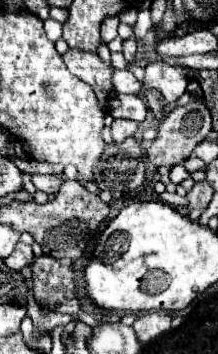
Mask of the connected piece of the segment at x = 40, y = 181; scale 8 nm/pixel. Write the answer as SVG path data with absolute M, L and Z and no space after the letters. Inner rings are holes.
M33 174L33 184L37 190L43 190L45 194L57 194L57 190L61 188L61 182L65 180L65 176L41 176L41 174Z

